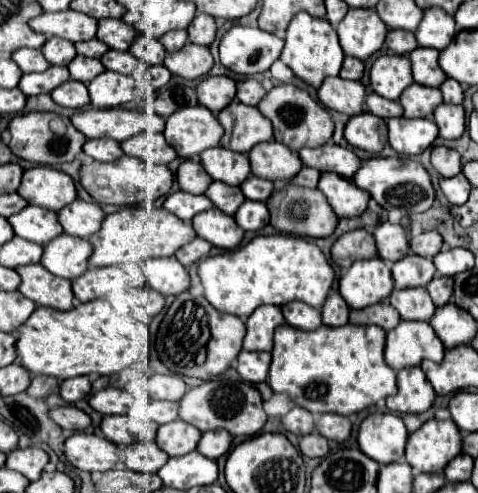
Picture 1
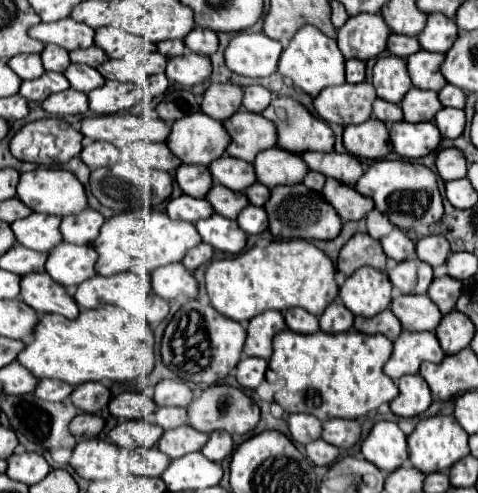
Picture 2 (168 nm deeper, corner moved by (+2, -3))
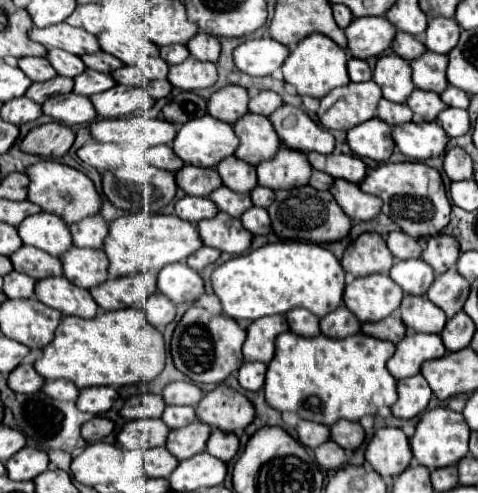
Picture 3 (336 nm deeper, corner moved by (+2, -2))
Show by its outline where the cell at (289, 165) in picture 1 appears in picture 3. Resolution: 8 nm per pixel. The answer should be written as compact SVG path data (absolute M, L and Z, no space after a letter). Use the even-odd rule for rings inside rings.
M280 146L278 154L272 160L264 160L256 166L258 170L258 184L272 188L272 190L288 190L288 188L300 188L308 184L312 166L308 164L308 158L304 152L288 150Z

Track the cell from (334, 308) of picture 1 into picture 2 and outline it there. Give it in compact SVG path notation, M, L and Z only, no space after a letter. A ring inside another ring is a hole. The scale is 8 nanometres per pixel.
M336 299L320 315L319 330L324 331L324 333L344 333L344 331L352 329L352 323L354 323L352 311L348 311L344 307L344 303Z

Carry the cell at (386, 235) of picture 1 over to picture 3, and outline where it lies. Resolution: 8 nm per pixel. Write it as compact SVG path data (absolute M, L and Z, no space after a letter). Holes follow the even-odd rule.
M394 230L388 234L388 248L390 252L398 258L398 260L410 260L410 258L418 258L422 254L422 248L418 244L418 240L414 240L412 236L404 234L402 230Z

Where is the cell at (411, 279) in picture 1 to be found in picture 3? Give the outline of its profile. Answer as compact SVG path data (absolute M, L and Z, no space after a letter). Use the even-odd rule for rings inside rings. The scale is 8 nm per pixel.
M398 260L392 270L390 270L390 278L406 292L406 294L414 294L414 296L422 296L428 292L428 288L434 282L434 270L422 260Z

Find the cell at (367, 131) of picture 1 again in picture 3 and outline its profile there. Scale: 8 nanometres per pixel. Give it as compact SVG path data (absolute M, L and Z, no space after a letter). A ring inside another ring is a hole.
M380 118L366 120L364 124L348 130L348 144L356 156L384 162L392 156L394 150L392 126Z

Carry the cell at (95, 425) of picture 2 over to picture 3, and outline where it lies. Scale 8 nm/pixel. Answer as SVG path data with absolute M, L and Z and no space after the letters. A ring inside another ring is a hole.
M96 416L92 420L88 420L82 426L82 438L90 444L90 442L100 442L102 438L106 438L110 432L114 430L114 422L102 416Z

